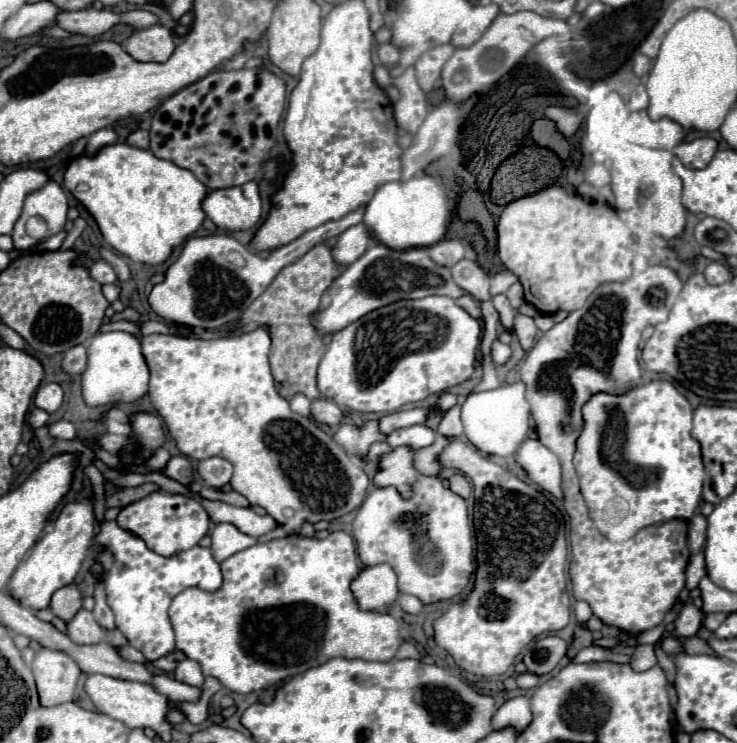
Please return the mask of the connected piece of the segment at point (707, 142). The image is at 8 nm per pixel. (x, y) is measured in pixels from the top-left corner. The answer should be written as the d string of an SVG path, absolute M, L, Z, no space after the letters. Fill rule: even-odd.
M697 138L691 142L679 144L673 154L687 166L687 168L705 168L709 160L713 158L713 152L717 152L719 144L713 138Z

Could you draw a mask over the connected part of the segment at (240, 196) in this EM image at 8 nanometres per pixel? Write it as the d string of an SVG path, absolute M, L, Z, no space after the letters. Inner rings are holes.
M249 182L229 190L215 190L205 198L203 210L209 220L227 232L249 230L261 218L259 186Z

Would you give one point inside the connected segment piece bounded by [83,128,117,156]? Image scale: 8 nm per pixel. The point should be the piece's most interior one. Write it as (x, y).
(101, 138)

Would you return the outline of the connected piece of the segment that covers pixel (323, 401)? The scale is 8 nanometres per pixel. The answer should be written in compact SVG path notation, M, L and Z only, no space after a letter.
M317 398L311 402L311 416L319 424L337 426L343 420L343 410L337 404L331 404L327 398Z

